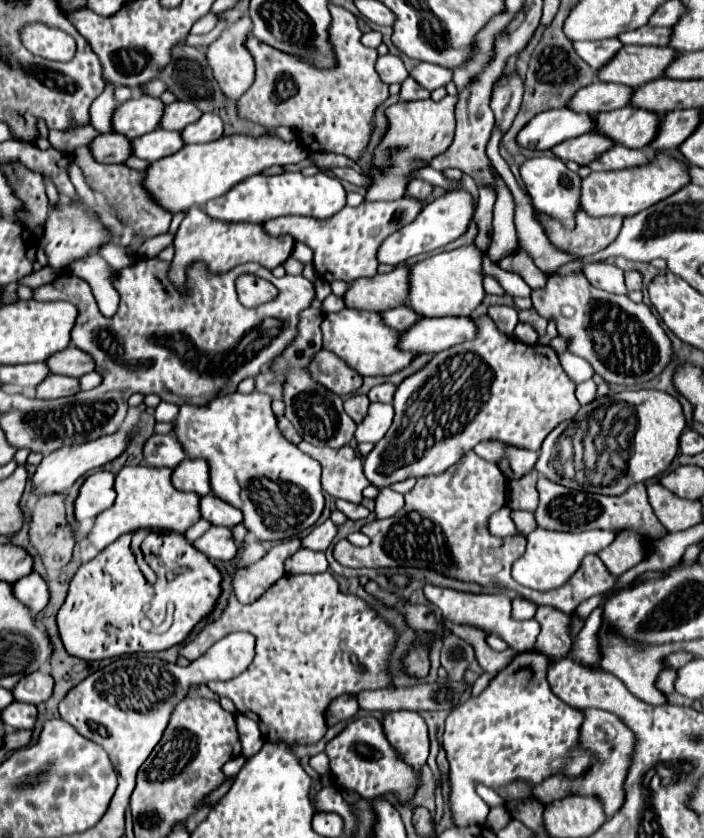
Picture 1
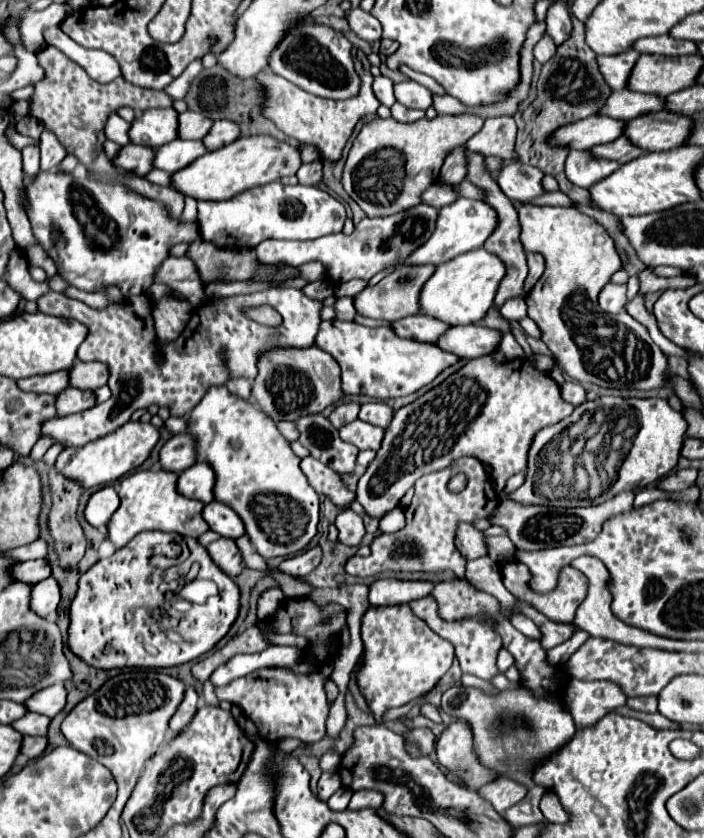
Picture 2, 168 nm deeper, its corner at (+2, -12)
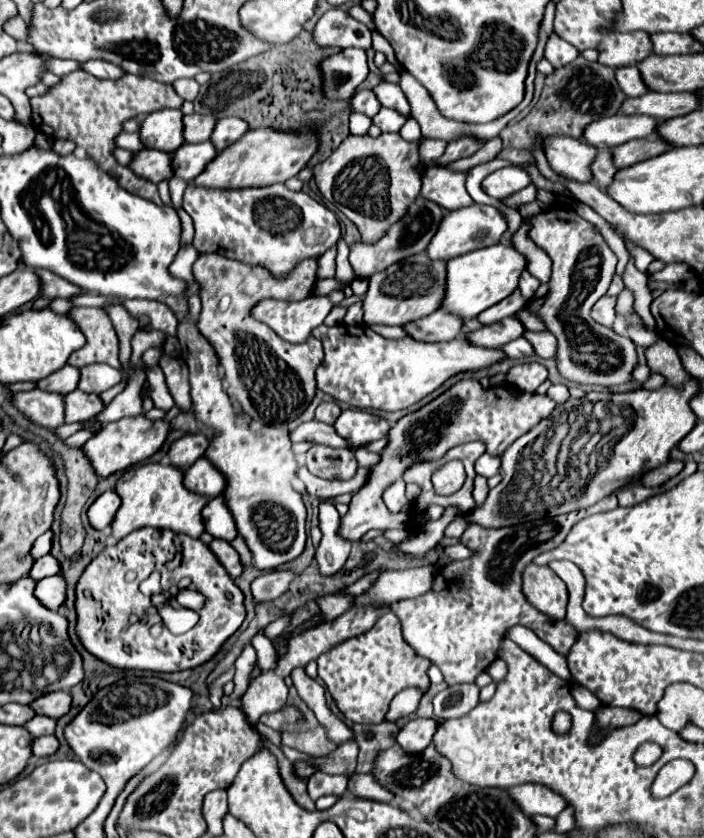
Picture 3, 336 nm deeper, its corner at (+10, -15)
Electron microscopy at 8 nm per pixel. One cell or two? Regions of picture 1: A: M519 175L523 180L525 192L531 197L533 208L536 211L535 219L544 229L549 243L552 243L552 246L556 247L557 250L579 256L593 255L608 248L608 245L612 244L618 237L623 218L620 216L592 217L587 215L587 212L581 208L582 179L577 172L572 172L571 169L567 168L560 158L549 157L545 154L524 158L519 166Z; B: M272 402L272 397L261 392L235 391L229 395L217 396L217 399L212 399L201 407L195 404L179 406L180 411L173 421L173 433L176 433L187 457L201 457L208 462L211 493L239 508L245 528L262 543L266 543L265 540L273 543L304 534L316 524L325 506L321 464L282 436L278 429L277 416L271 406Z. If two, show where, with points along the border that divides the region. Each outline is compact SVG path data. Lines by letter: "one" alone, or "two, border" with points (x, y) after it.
A: two, border (580, 206), (574, 215), (572, 228), (564, 226), (556, 218), (541, 211), (536, 212)
B: one

